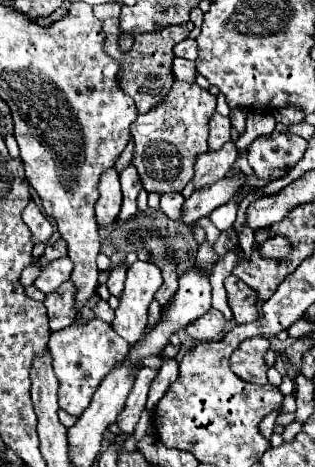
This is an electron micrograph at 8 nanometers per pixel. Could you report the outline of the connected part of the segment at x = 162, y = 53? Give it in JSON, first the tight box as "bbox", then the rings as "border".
{"bbox":[103,19,193,113],"border":[[[105,19],[103,21],[103,33],[105,33],[105,53],[109,53],[115,61],[121,63],[121,71],[117,73],[117,85],[119,89],[133,97],[137,111],[139,113],[147,113],[153,105],[161,103],[165,99],[165,95],[171,89],[173,83],[173,73],[171,73],[171,61],[173,61],[173,45],[187,39],[189,33],[193,29],[193,23],[181,23],[181,25],[171,25],[163,31],[155,31],[155,33],[137,33],[135,35],[135,43],[133,49],[129,53],[123,53],[117,47],[117,39],[119,39],[119,19]]]}

